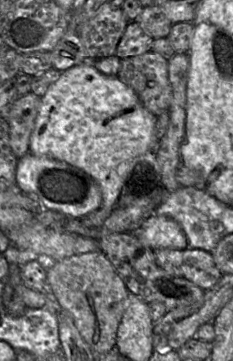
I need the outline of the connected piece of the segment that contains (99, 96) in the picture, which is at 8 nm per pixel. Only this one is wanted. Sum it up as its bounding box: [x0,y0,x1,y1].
[29,61,157,217]

